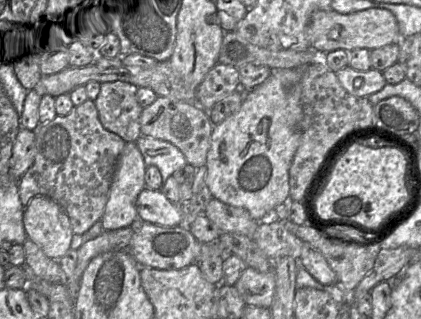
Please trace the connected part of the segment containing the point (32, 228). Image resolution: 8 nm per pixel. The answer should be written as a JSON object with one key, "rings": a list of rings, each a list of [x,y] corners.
{"rings":[[[35,196],[23,215],[27,238],[35,242],[49,258],[58,261],[70,248],[72,226],[63,208],[47,196]]]}

